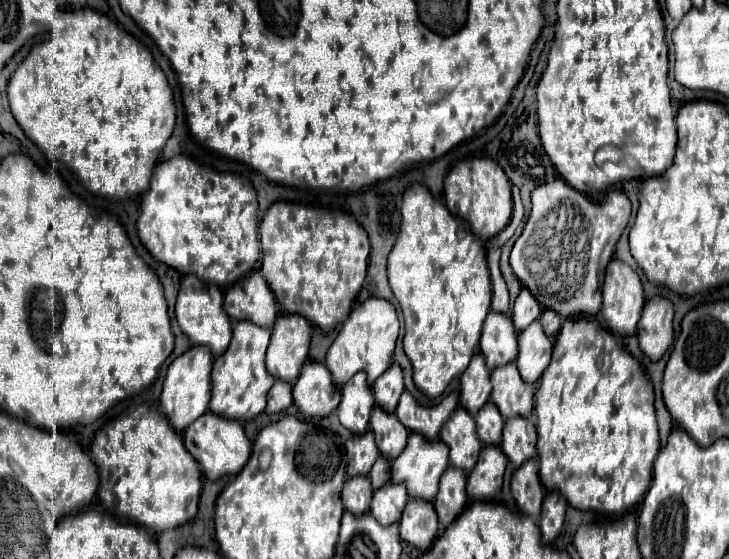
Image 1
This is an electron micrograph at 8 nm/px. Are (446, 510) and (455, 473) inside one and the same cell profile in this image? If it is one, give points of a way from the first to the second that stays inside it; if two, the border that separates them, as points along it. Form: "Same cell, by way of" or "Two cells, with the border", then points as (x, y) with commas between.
Same cell, by way of (455, 505)

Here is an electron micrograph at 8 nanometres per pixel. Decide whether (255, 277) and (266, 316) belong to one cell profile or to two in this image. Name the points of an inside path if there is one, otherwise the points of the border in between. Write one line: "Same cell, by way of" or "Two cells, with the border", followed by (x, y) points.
Same cell, by way of (261, 297)

